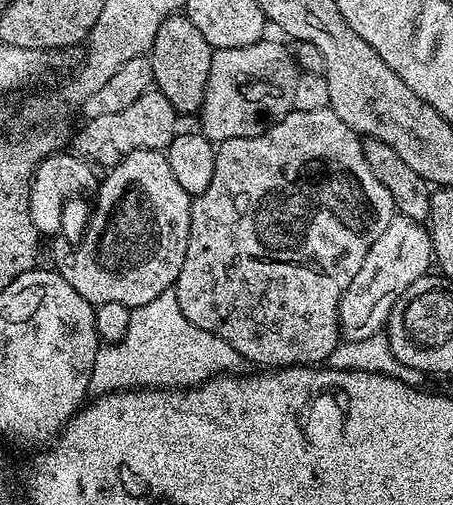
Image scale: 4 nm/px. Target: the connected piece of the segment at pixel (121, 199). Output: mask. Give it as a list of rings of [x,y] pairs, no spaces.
[[[162,150],[129,152],[106,173],[108,175],[103,175],[98,184],[99,196],[93,199],[93,210],[83,239],[74,244],[71,259],[63,259],[57,264],[57,270],[73,289],[77,289],[77,293],[81,293],[81,297],[93,305],[116,303],[119,307],[134,309],[149,305],[153,297],[174,288],[189,241],[192,196],[177,185],[173,169],[169,169],[169,161]]]

